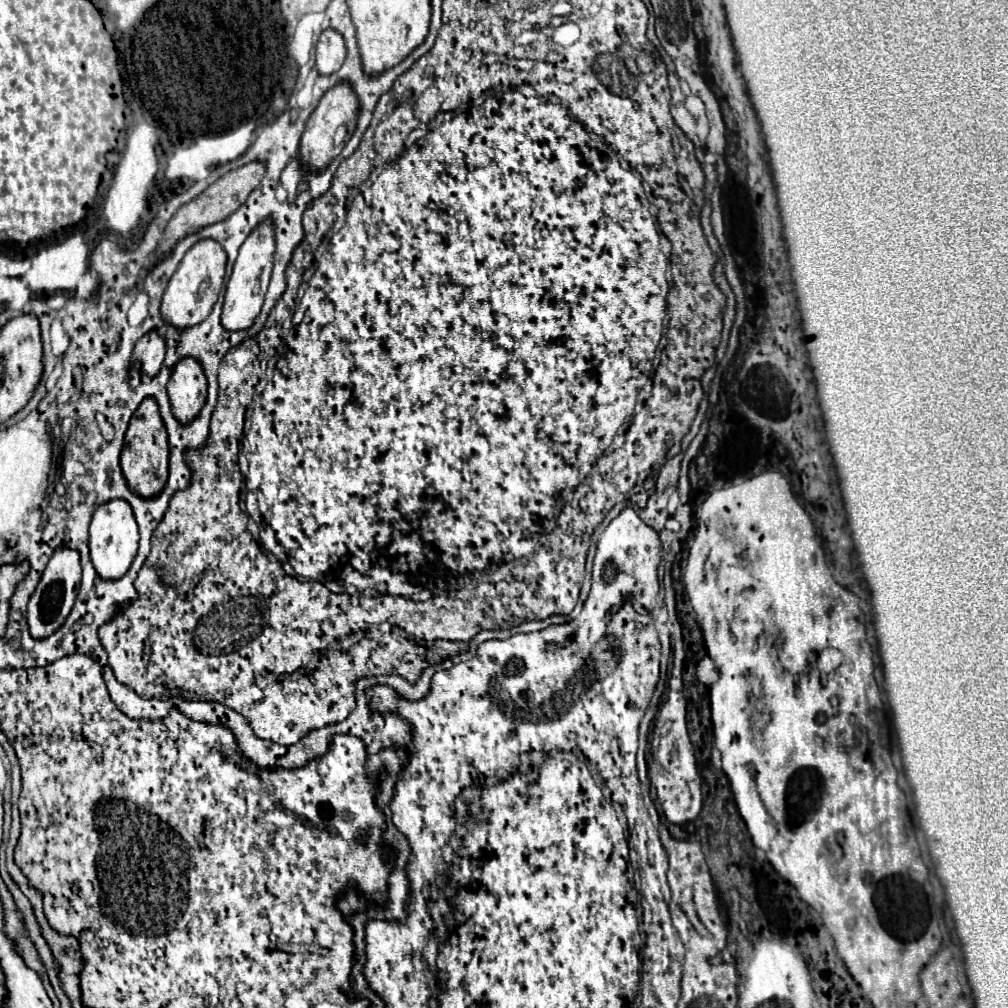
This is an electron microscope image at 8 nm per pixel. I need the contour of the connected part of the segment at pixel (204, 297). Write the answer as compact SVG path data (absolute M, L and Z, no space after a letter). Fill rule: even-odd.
M200 240L198 244L194 244L182 258L176 274L170 278L168 288L162 296L160 304L162 320L174 326L176 330L186 330L204 322L212 306L216 304L220 288L224 284L224 268L226 268L226 256L220 244L216 244L214 240ZM204 282L208 282L208 286L202 290Z

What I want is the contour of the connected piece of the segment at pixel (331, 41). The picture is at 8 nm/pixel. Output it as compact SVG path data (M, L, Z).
M330 28L320 34L320 40L316 42L316 62L314 70L320 76L332 76L338 72L346 58L346 48L344 48L344 38L338 32L332 32Z

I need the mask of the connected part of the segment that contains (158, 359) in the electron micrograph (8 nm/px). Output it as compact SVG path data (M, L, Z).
M148 332L148 336L142 336L132 352L128 376L132 378L132 372L138 370L142 376L154 378L162 366L164 360L164 338L158 336L158 332Z

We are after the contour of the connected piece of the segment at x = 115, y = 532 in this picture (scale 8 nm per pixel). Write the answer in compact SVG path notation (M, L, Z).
M112 500L94 512L90 524L88 548L90 548L90 560L94 564L94 570L102 580L120 580L128 572L138 552L138 524L132 516L132 508L124 504L124 500Z

